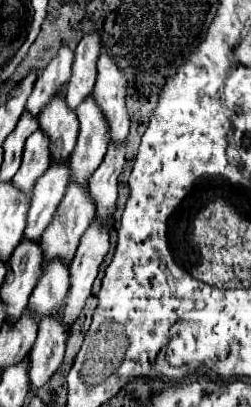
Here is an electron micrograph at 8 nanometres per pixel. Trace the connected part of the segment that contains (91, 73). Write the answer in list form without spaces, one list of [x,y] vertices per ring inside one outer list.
[[[89,32],[83,36],[83,40],[75,48],[75,60],[73,60],[73,72],[71,80],[67,82],[67,104],[71,108],[77,108],[87,94],[91,94],[91,88],[95,86],[97,78],[97,56],[101,50],[99,44],[101,32]]]

